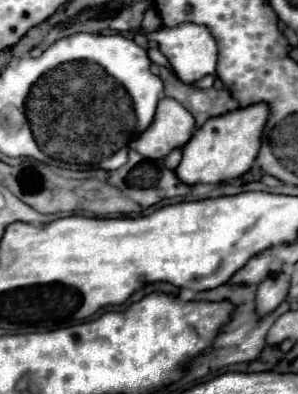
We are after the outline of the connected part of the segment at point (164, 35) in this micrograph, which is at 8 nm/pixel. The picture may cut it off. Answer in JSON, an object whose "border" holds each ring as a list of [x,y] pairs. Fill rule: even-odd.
{"border":[[[184,23],[184,25],[176,25],[176,27],[160,25],[154,31],[146,31],[146,29],[140,27],[138,33],[144,35],[148,41],[158,43],[158,49],[168,59],[172,73],[178,77],[178,81],[182,81],[186,85],[196,83],[202,77],[212,75],[216,71],[218,45],[216,45],[216,39],[212,37],[212,33],[206,25],[196,25],[196,23]]]}

